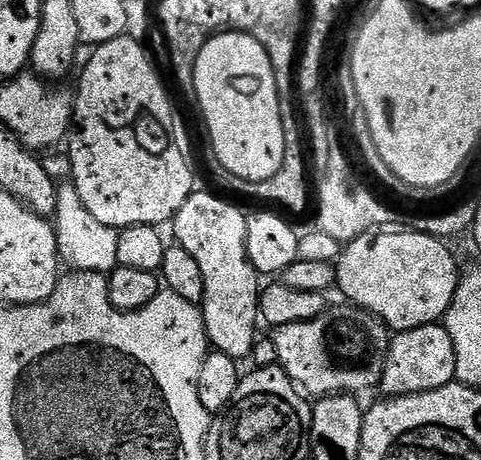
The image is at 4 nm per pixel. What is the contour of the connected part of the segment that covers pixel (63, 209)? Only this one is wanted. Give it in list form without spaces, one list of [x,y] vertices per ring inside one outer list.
[[[59,182],[56,193],[56,209],[52,216],[59,260],[71,270],[109,274],[117,267],[117,243],[119,228],[104,225],[88,213],[80,193],[76,193],[73,182]]]

